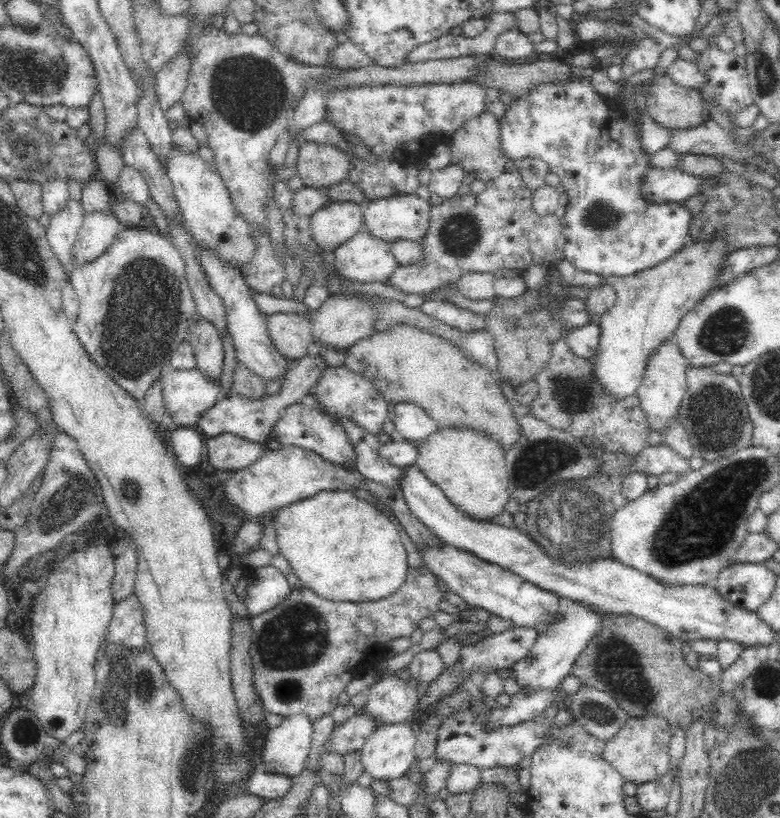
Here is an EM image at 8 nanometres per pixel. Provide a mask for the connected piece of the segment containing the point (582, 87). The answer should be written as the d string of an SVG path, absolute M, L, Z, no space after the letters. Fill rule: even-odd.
M580 76L574 80L566 80L566 82L556 80L556 82L540 84L530 94L523 96L523 98L515 98L510 105L499 106L498 111L501 142L507 157L506 160L514 162L514 160L538 156L548 164L549 172L556 174L560 179L562 191L565 191L568 198L565 214L560 218L563 234L566 238L564 255L565 259L568 259L577 269L600 276L628 276L671 258L677 251L688 244L690 241L689 222L691 219L688 209L678 202L652 204L649 200L645 199L645 196L640 191L640 188L642 188L642 176L652 167L649 165L650 154L645 153L641 148L640 129L637 128L635 123L628 123L624 120L624 108L617 102L617 98L604 98L602 95L596 93L596 90L594 90L594 87L590 83L590 78Z

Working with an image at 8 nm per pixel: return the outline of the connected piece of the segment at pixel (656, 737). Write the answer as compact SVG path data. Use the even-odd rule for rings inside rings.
M630 717L618 734L606 742L603 757L625 781L637 785L647 783L660 778L670 769L669 742L672 738L673 730L662 717Z

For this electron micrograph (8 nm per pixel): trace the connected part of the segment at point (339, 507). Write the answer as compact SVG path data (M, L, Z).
M324 490L310 498L283 506L274 514L279 553L284 556L302 584L317 596L332 601L380 601L395 594L408 578L406 549L396 525L376 506L360 500L350 490Z

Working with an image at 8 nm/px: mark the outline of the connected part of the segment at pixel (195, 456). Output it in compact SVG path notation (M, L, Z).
M195 426L179 427L170 431L170 444L176 460L184 466L196 466L205 451L206 436Z

